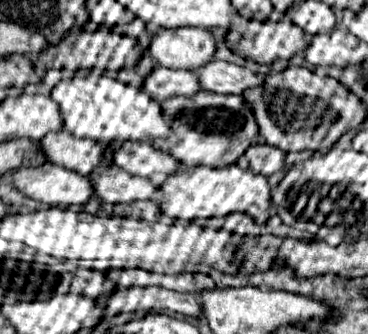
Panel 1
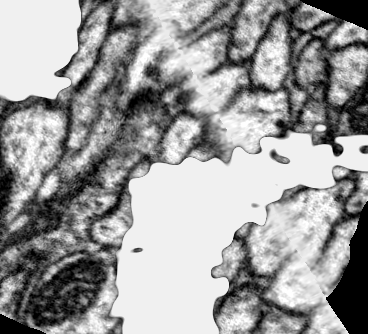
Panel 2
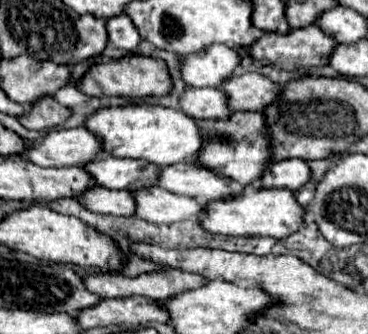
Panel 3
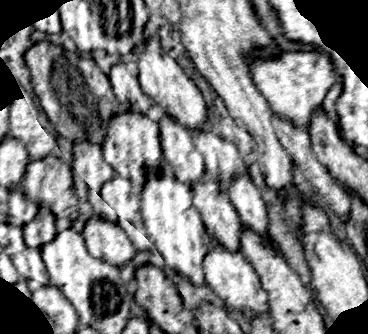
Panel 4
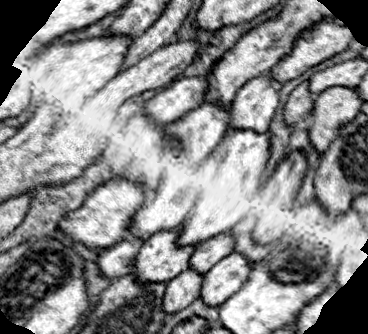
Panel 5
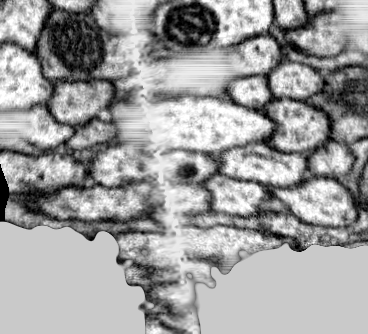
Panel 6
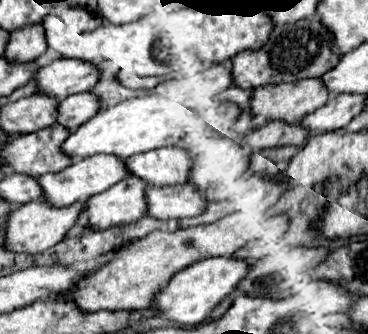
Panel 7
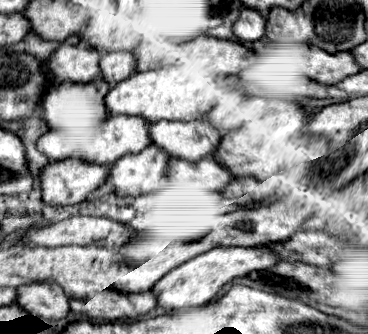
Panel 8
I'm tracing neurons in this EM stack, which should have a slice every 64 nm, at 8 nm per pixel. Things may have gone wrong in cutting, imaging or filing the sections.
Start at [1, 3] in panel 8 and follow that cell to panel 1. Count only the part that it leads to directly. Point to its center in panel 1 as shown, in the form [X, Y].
[312, 17]

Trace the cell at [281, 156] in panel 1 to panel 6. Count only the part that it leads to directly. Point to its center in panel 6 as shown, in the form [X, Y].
[334, 161]

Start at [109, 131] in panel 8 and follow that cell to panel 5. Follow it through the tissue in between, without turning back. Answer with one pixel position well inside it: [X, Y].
[168, 208]

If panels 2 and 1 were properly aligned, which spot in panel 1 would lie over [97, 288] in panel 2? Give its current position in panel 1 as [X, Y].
[322, 184]

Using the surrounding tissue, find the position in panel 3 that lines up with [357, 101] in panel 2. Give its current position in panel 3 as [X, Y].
[44, 53]

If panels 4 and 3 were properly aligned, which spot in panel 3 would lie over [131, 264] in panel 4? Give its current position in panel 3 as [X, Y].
[189, 74]

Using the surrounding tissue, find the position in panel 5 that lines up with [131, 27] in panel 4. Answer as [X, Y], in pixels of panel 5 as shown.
[65, 248]

